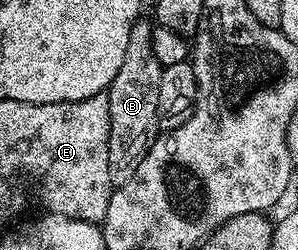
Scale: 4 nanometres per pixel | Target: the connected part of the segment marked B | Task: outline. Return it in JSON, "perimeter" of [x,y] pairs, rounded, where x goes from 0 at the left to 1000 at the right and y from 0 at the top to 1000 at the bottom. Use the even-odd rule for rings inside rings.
{"perimeter":[[[473,76],[450,92],[436,124],[436,188],[423,188],[423,236],[356,360],[369,444],[369,716],[379,744],[423,732],[423,716],[450,700],[463,652],[477,652],[540,528],[530,492],[530,332],[544,316],[544,264],[517,220],[517,100],[500,84]]]}

